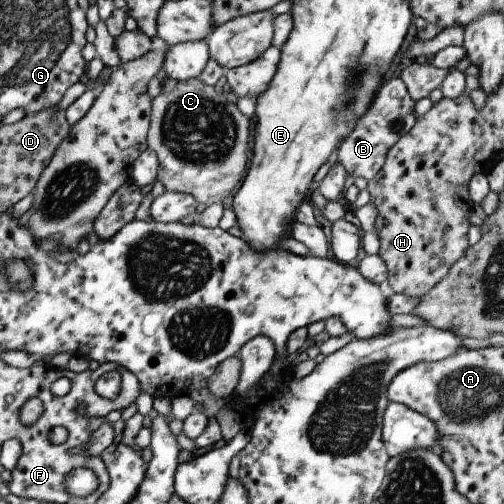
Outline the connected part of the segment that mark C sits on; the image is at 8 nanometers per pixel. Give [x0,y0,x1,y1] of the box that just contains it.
[146,78,249,205]

